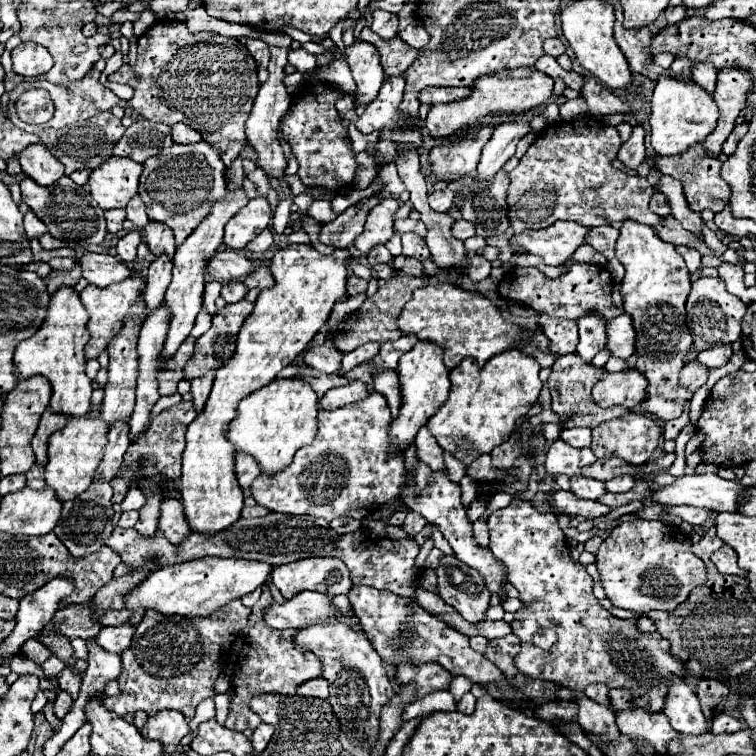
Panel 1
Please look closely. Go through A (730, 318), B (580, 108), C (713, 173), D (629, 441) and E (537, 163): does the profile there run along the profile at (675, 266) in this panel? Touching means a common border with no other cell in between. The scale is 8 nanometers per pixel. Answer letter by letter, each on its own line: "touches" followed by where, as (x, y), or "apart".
A: touches (686, 316)
B: apart
C: apart
D: touches (656, 418)
E: touches (638, 222)

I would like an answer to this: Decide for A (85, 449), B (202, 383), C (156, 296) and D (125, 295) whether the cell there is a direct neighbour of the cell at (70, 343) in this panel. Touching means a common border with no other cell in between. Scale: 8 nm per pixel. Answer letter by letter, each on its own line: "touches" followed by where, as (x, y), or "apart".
A: touches (78, 417)
B: apart
C: apart
D: touches (86, 326)

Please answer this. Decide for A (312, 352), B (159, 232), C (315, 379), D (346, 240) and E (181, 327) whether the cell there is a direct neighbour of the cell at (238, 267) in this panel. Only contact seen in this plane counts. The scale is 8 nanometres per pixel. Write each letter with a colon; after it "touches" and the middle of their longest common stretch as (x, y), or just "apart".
A: apart
B: apart
C: apart
D: apart
E: touches (209, 257)

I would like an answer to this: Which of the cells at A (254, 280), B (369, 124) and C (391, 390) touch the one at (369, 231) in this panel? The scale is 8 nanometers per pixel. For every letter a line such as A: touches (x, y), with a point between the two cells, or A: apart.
A: apart
B: apart
C: apart

